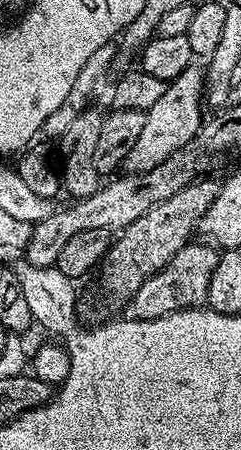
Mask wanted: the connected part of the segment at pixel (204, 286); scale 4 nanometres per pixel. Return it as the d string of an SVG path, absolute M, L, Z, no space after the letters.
M187 242L179 252L174 253L168 264L137 289L133 298L134 318L160 319L169 313L189 311L192 307L203 307L207 303L209 281L213 277L213 269L217 269L220 252L210 242L199 242L203 243Z

